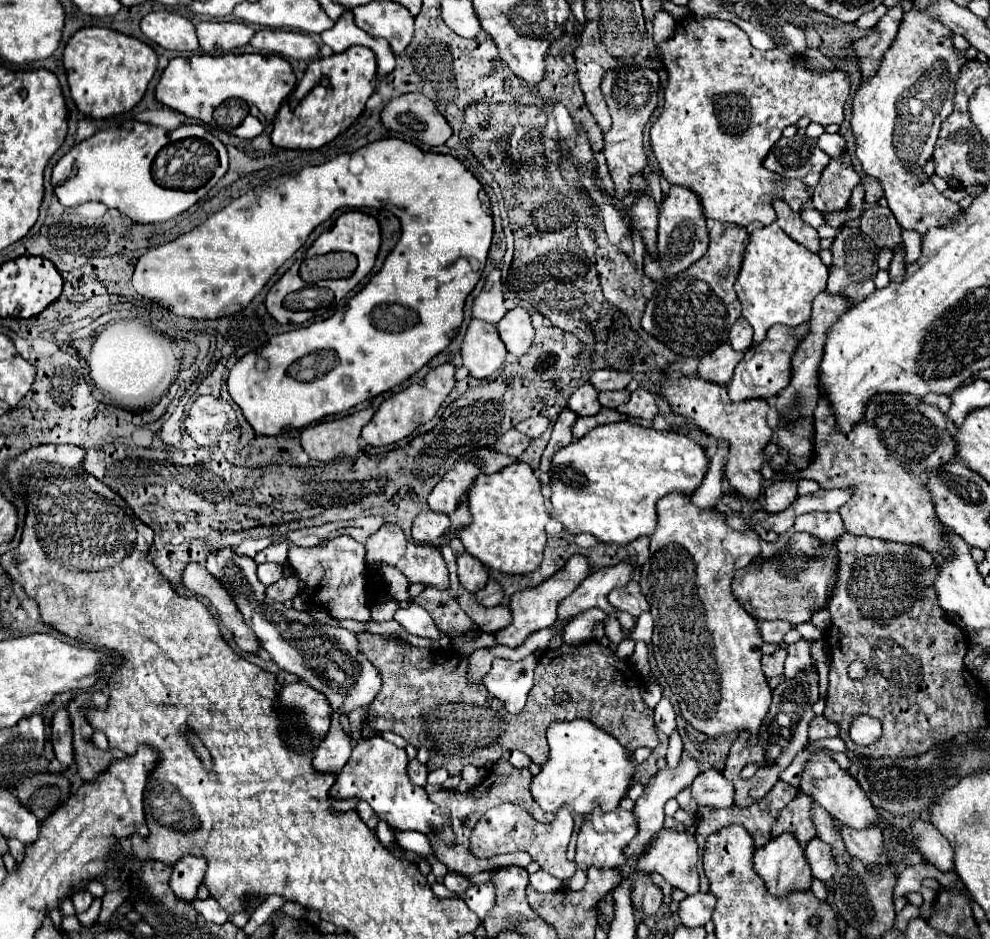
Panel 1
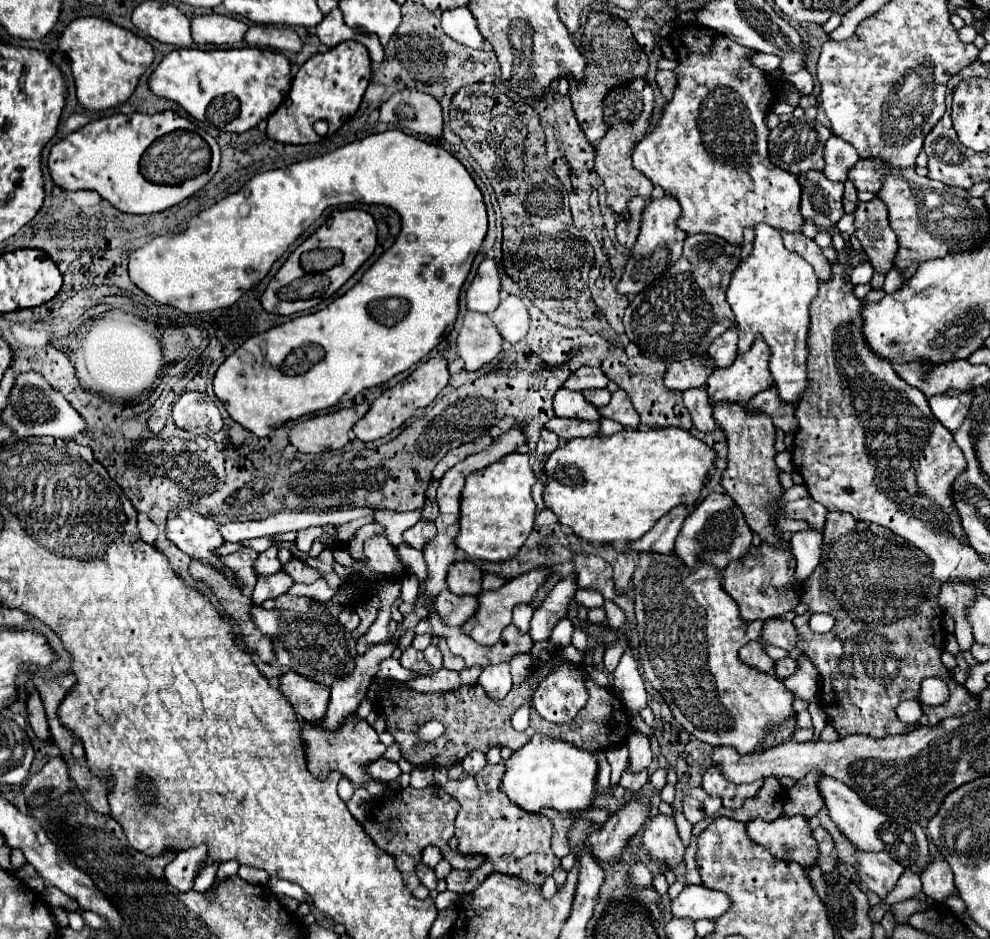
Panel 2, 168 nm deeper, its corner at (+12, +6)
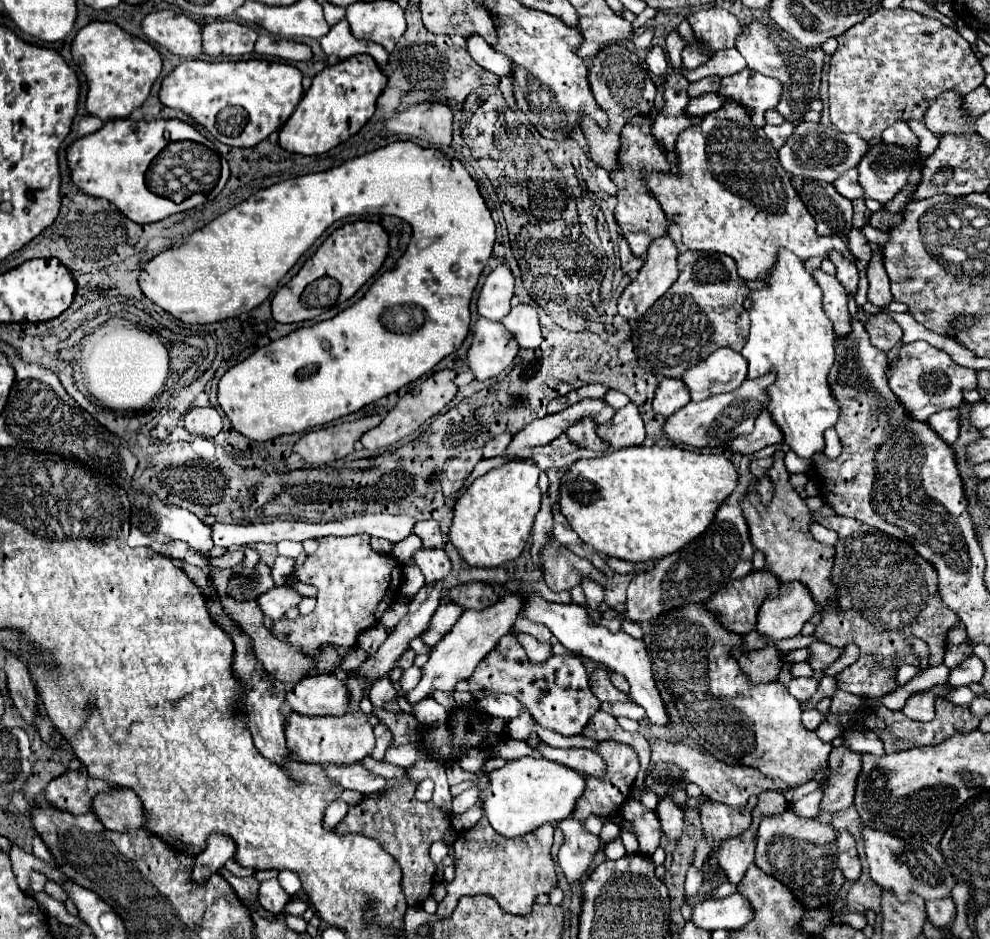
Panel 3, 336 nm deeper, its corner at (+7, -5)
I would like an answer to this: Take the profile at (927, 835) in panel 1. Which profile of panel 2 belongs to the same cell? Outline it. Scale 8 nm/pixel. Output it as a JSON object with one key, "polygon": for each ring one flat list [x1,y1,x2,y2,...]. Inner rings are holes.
{"polygon":[[931,860,929,866,921,874,923,882,923,892,933,898,933,900,945,900,947,896,955,894,955,884,953,884,953,872,947,864,947,860]]}

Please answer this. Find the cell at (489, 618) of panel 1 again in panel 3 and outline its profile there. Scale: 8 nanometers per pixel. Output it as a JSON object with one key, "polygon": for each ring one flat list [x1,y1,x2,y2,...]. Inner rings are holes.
{"polygon":[[442,603,436,609,436,613,434,613,430,625,428,625,428,629,420,635,420,639,428,647,432,647,434,643,438,643,438,639,442,639,442,635,446,635,450,631,450,627,454,627,454,623,462,615,462,611,464,611,464,607,458,607,454,603]]}

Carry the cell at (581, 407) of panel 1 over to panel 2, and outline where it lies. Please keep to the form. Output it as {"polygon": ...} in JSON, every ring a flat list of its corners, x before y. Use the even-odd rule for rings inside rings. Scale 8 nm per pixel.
{"polygon":[[559,388,553,400,553,408,557,416,563,418,579,418,579,420,599,420,599,412,593,404,589,404,581,392]]}

